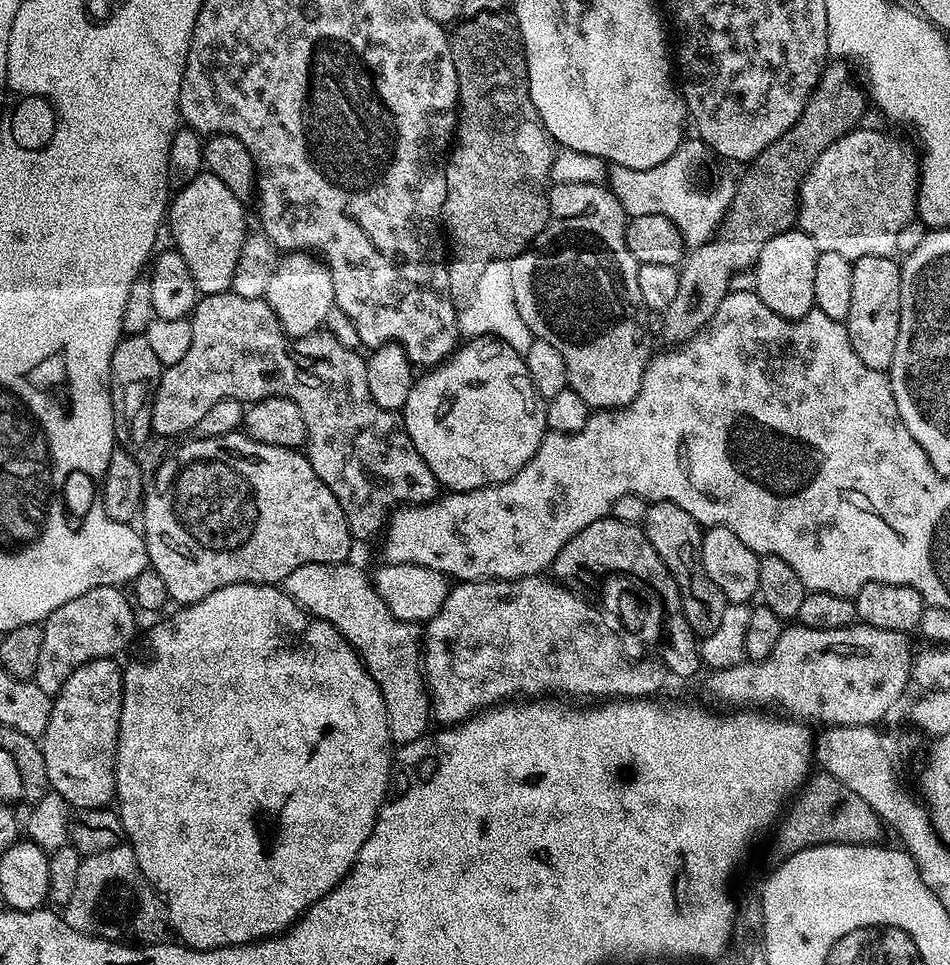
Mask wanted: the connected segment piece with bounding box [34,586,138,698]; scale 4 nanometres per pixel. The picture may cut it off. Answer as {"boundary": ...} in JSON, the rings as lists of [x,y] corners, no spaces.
{"boundary":[[[97,586],[86,590],[86,594],[78,594],[78,598],[70,598],[58,610],[54,610],[43,621],[42,650],[38,653],[38,666],[34,683],[42,690],[42,694],[55,697],[62,690],[66,678],[91,660],[106,660],[115,657],[132,640],[136,632],[137,609],[127,595],[124,596],[119,587]]]}

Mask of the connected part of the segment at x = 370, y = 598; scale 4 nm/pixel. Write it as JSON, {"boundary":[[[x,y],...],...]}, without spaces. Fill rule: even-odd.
{"boundary":[[[310,562],[306,566],[298,566],[291,574],[286,574],[282,587],[292,601],[302,606],[311,614],[330,622],[330,626],[338,629],[348,639],[348,644],[360,656],[365,668],[380,687],[380,692],[386,702],[386,722],[390,730],[393,745],[403,746],[419,740],[429,731],[430,724],[430,697],[428,685],[424,683],[422,671],[422,632],[419,627],[410,622],[402,622],[390,614],[386,602],[378,594],[373,577],[368,576],[360,568],[355,568],[352,562],[343,564],[319,564]]]}

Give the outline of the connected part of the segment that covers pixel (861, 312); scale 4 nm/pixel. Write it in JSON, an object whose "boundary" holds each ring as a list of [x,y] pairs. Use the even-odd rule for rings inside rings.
{"boundary":[[[867,256],[852,261],[850,314],[846,321],[850,346],[870,370],[887,373],[894,362],[900,330],[900,264],[892,256]]]}

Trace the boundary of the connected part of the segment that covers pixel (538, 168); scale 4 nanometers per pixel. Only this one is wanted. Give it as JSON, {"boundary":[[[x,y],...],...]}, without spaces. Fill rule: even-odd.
{"boundary":[[[504,10],[483,12],[461,19],[455,28],[450,43],[460,99],[455,144],[446,160],[446,202],[442,224],[450,241],[450,298],[457,310],[463,310],[474,302],[486,266],[495,260],[511,260],[548,225],[554,141],[528,89],[528,60],[524,57],[524,40],[520,37],[515,15]]]}

